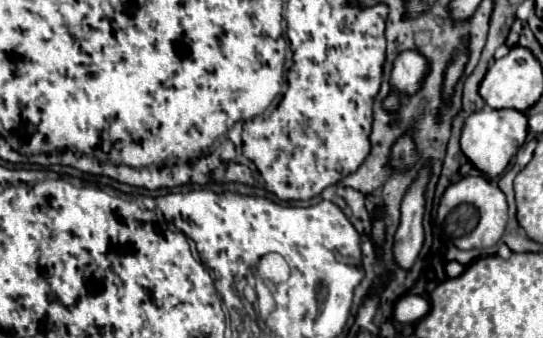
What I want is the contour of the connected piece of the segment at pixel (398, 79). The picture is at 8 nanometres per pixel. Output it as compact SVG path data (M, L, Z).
M405 51L397 57L391 71L391 87L393 93L385 99L385 107L395 111L399 107L397 93L415 93L419 89L421 79L427 73L427 61L417 51Z

